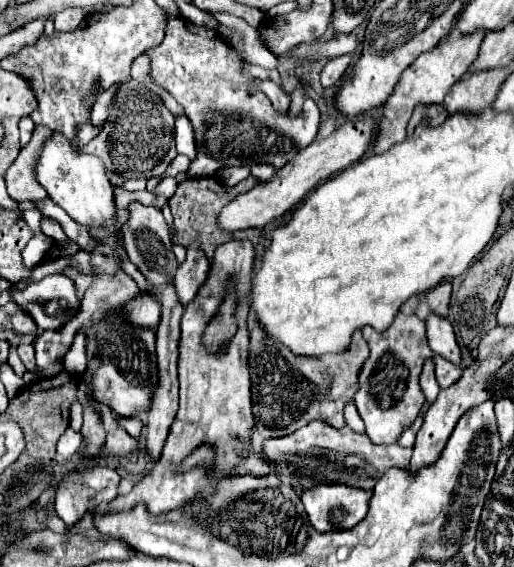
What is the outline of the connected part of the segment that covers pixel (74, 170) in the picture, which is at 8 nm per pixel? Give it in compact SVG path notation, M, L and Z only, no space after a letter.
M53 131L49 139L45 139L43 149L35 161L35 179L47 191L49 199L67 211L71 219L77 223L89 225L93 235L99 239L99 245L91 253L91 265L95 273L115 273L119 271L119 263L113 255L115 243L121 241L121 231L113 227L115 223L115 195L113 187L107 179L105 165L95 155L85 155L77 149L73 139L67 139L63 133Z

